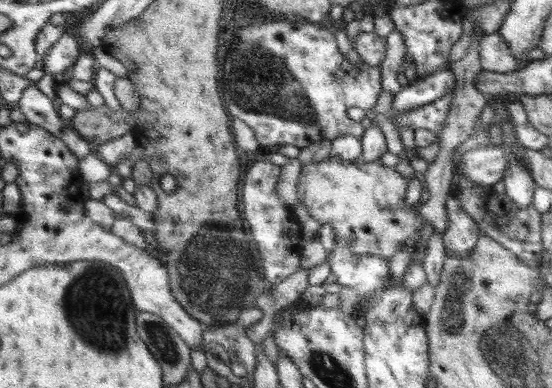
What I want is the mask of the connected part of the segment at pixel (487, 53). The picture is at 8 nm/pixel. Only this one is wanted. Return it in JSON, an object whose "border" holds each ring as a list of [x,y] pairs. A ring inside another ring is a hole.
{"border":[[[485,34],[479,42],[479,62],[482,70],[491,70],[498,73],[510,73],[521,70],[528,60],[511,55],[507,43],[498,34]]]}

